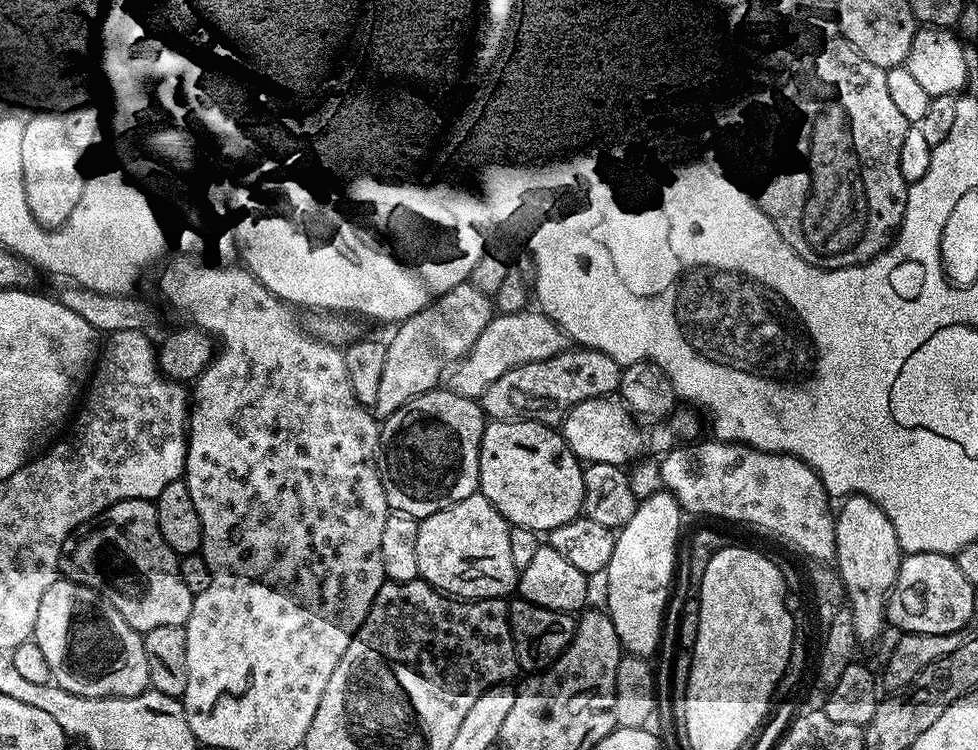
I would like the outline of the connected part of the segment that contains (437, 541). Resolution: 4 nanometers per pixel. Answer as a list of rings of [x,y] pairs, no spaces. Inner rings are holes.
[[[488,494],[427,521],[421,542],[425,577],[465,600],[504,600],[517,595],[522,569],[514,558],[513,527]]]

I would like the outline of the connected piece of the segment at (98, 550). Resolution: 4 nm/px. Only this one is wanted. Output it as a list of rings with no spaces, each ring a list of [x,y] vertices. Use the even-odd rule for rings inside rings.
[[[127,500],[118,506],[114,506],[109,512],[105,512],[104,515],[99,517],[95,522],[89,523],[87,526],[81,526],[77,528],[75,532],[68,535],[66,542],[62,542],[62,554],[58,554],[58,570],[56,574],[65,585],[80,588],[84,592],[94,594],[130,630],[134,630],[140,636],[147,638],[158,634],[162,630],[184,632],[185,628],[189,625],[190,617],[193,616],[194,602],[197,593],[192,592],[190,586],[186,586],[186,578],[182,578],[183,561],[184,557],[178,554],[178,550],[174,550],[174,546],[170,546],[170,542],[166,542],[166,534],[162,534],[162,522],[158,522],[157,501]]]

